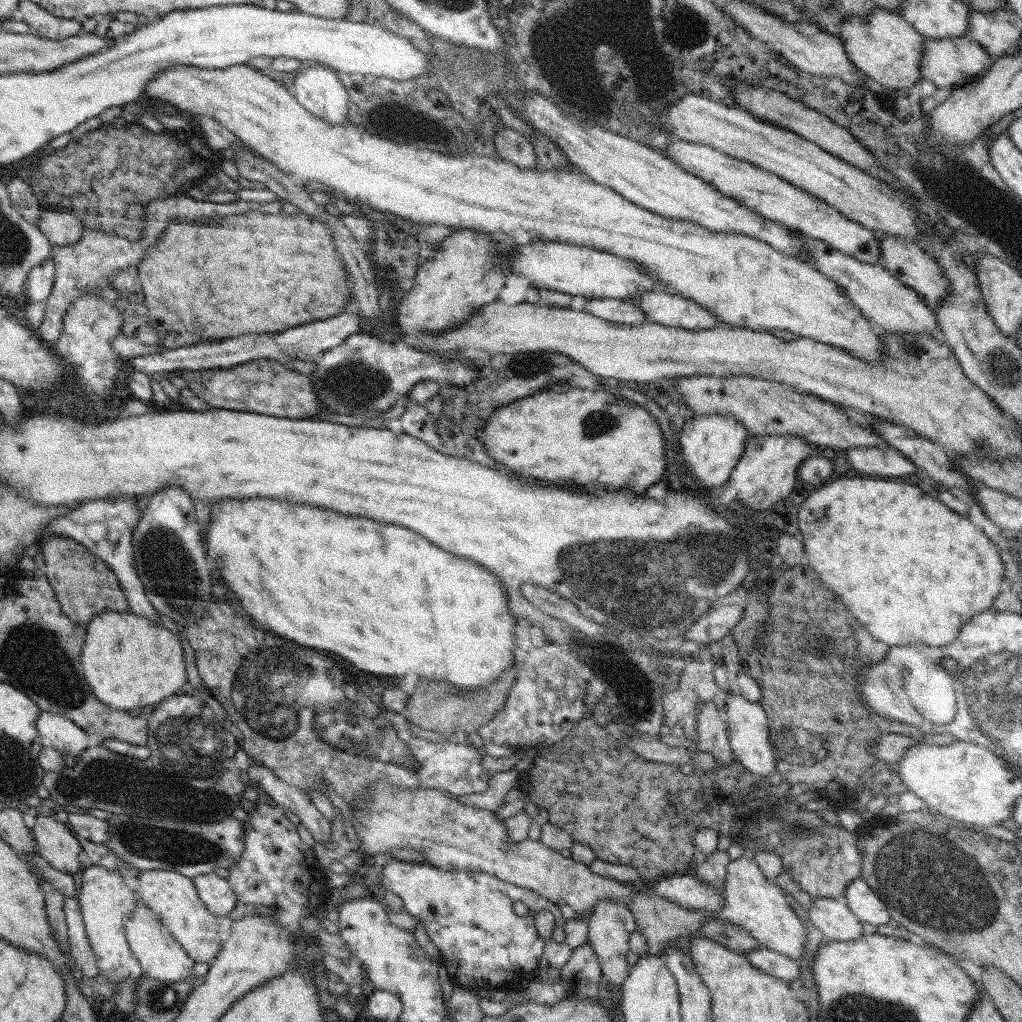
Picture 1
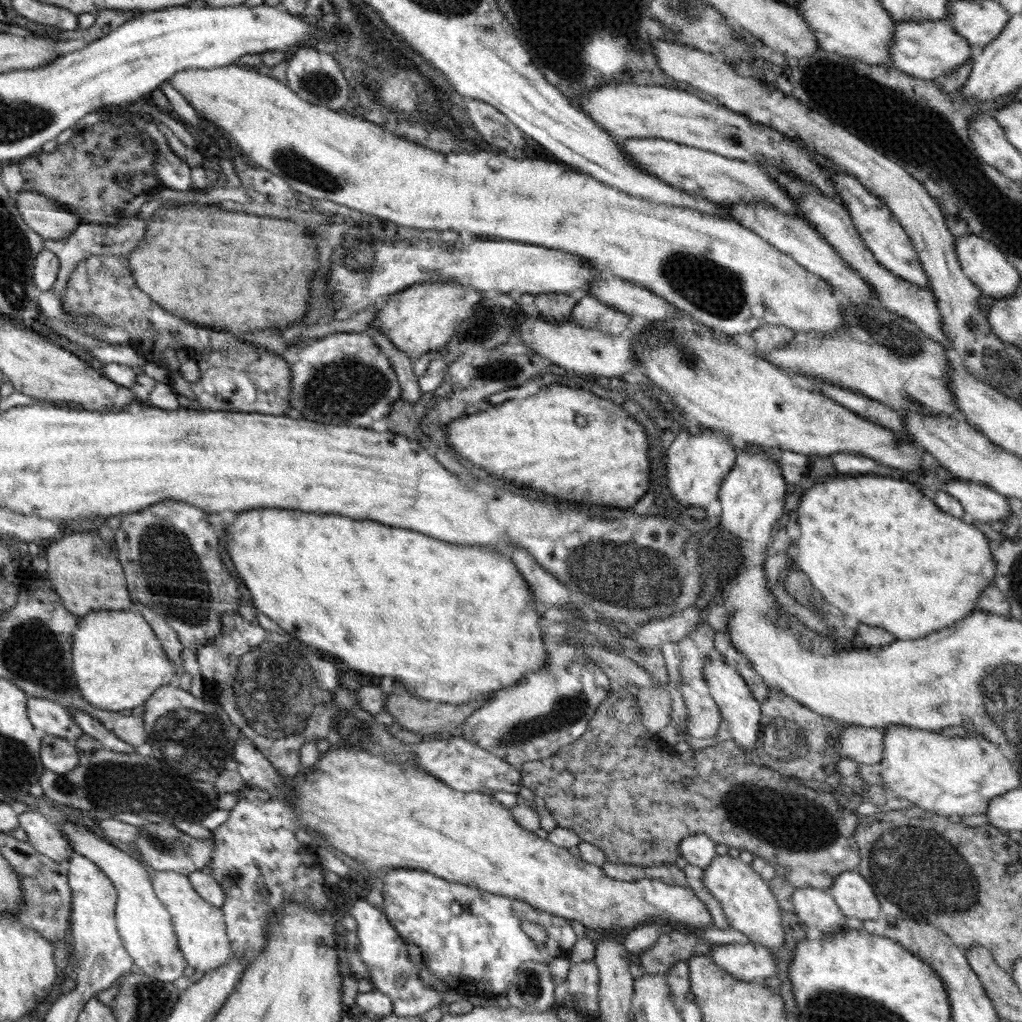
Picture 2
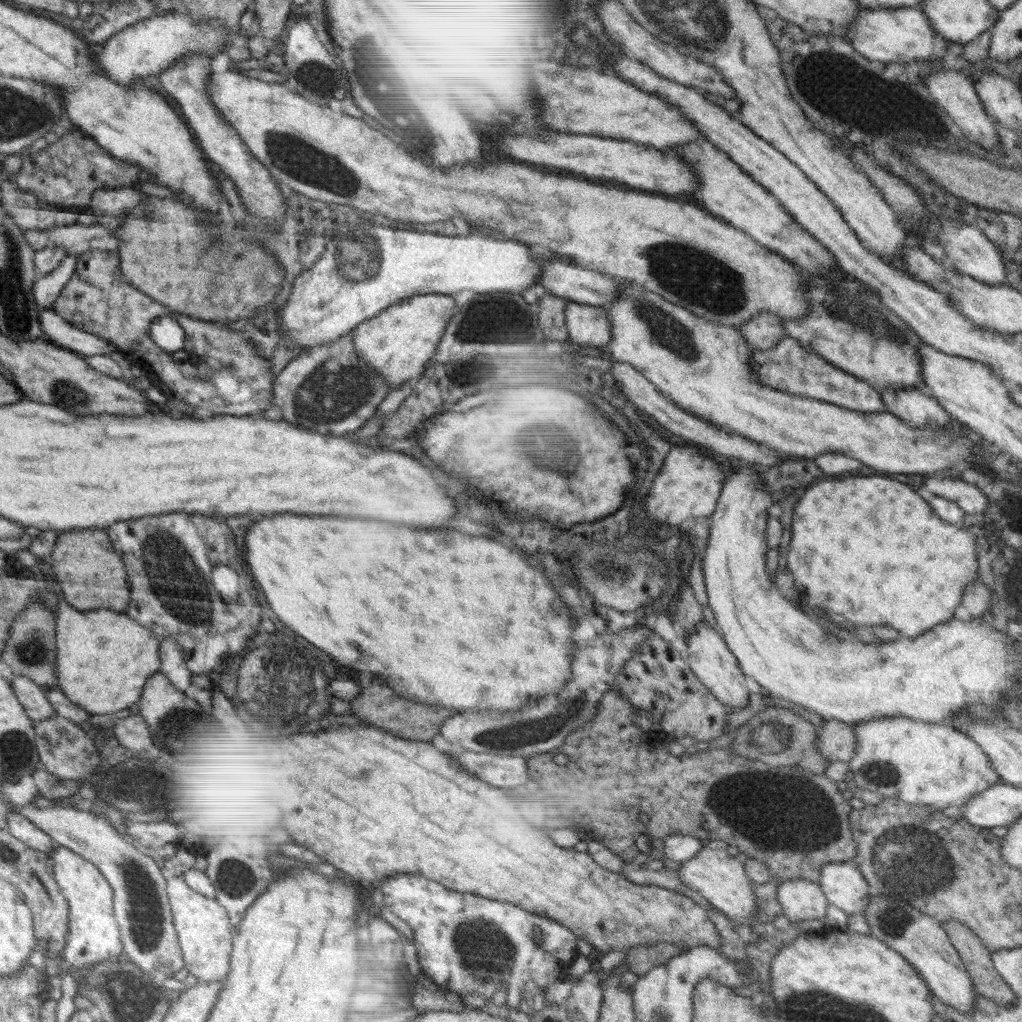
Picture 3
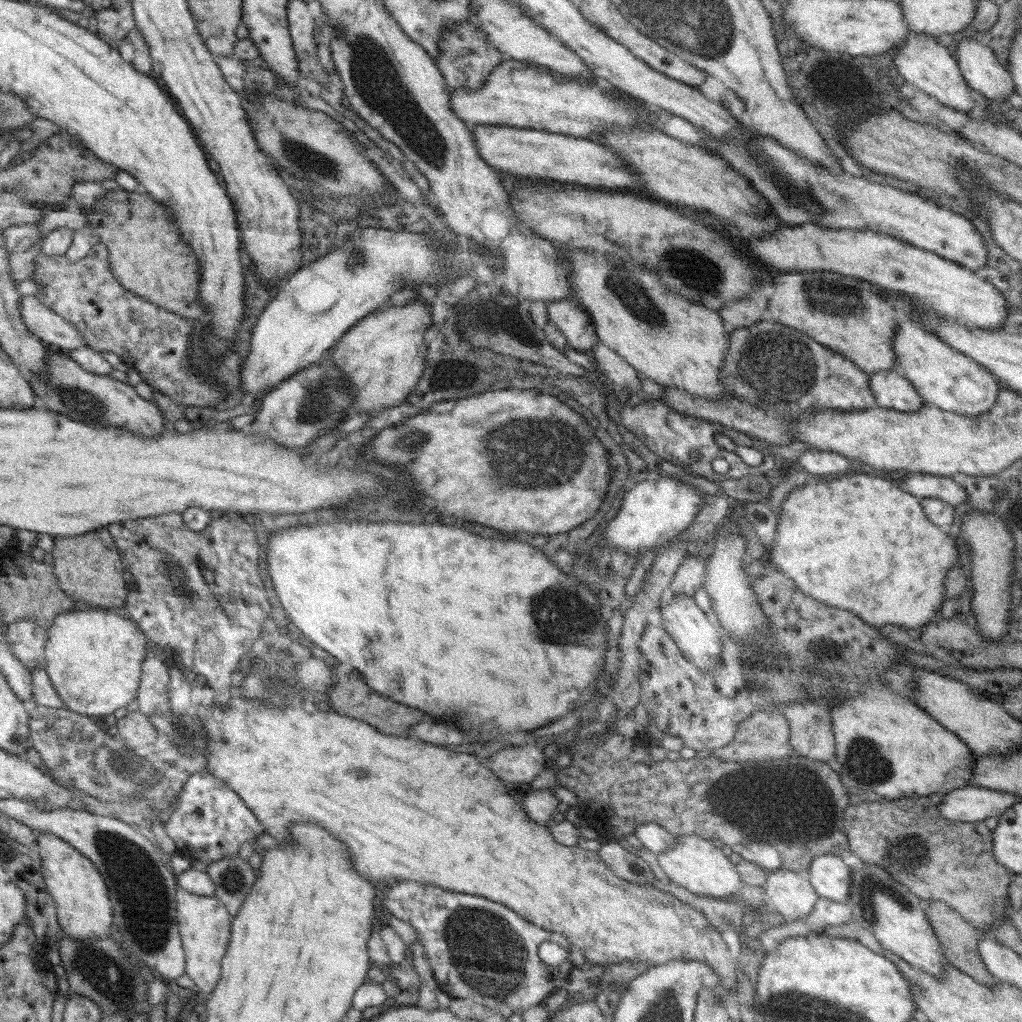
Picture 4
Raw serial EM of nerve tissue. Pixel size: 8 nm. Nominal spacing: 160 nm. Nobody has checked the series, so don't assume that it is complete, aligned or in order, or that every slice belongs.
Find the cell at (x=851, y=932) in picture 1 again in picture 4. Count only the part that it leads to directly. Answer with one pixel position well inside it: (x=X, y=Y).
(x=792, y=895)

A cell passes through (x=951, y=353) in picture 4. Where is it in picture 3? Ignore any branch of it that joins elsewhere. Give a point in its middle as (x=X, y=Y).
(x=973, y=393)

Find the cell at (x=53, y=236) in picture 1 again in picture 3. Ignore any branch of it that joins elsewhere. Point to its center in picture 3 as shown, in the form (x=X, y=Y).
(x=31, y=213)

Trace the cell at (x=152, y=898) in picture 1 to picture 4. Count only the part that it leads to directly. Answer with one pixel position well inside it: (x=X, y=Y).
(x=205, y=924)

